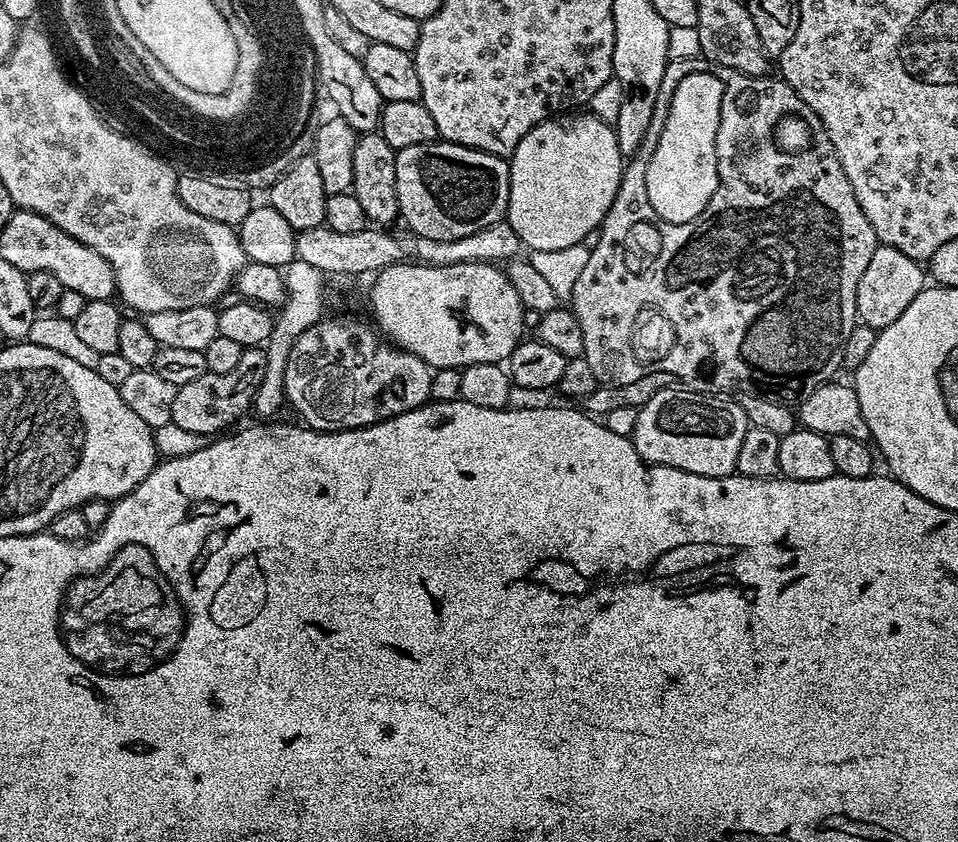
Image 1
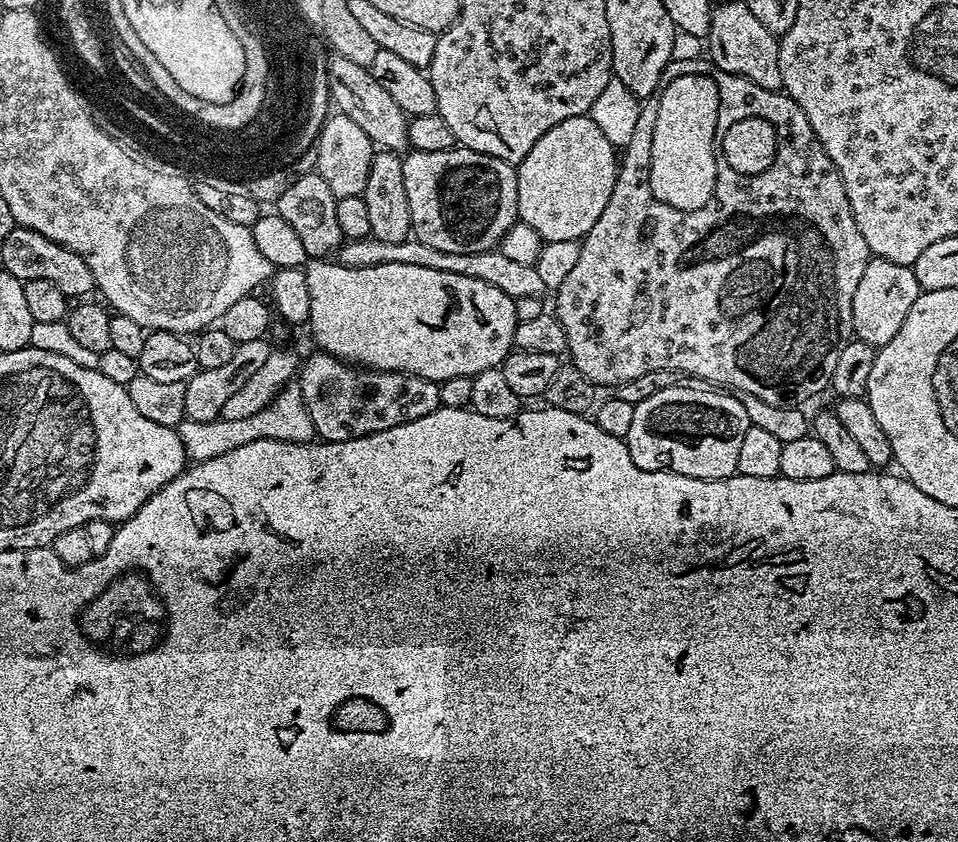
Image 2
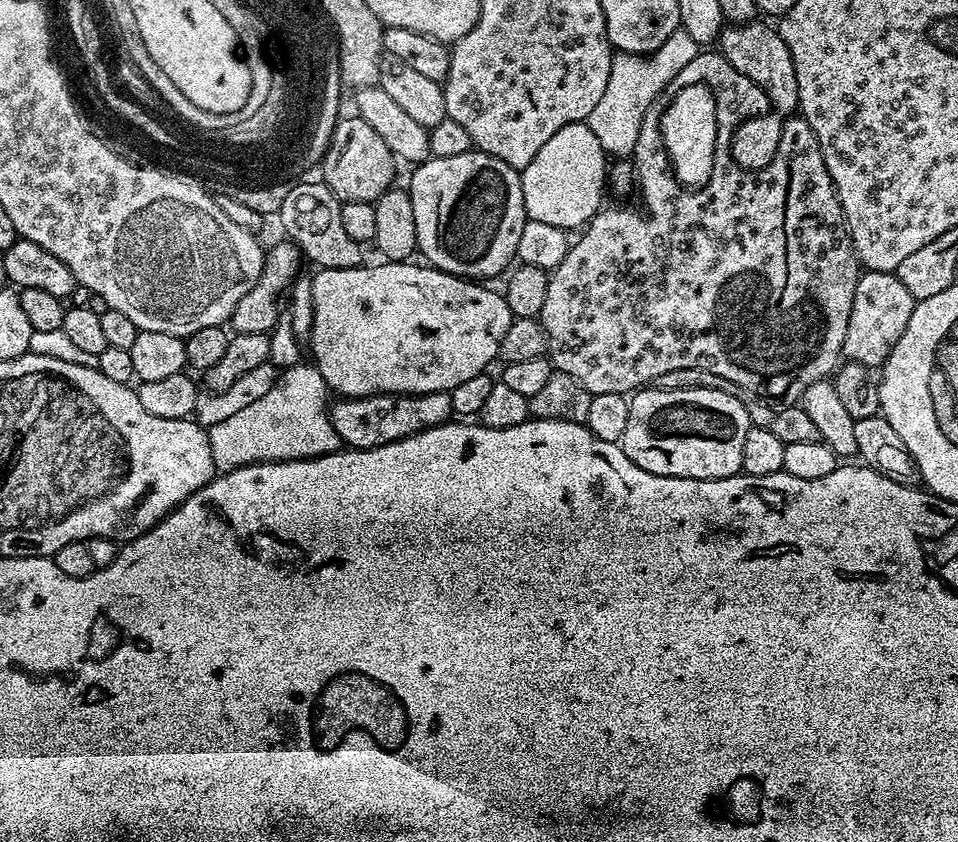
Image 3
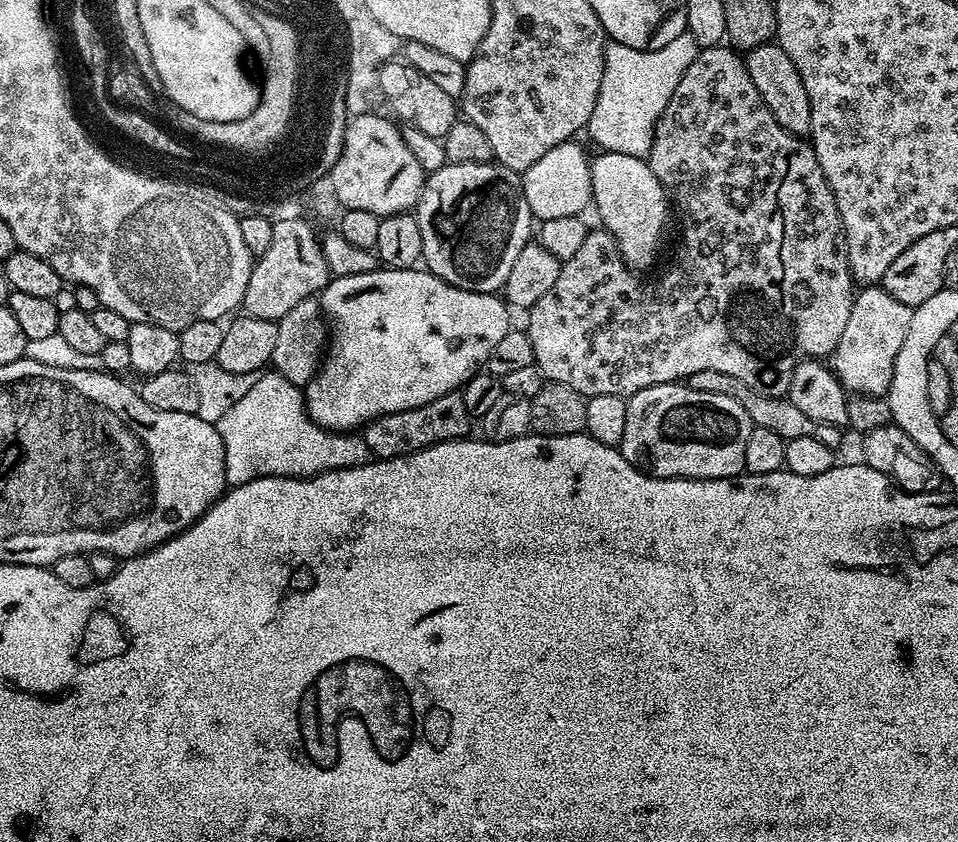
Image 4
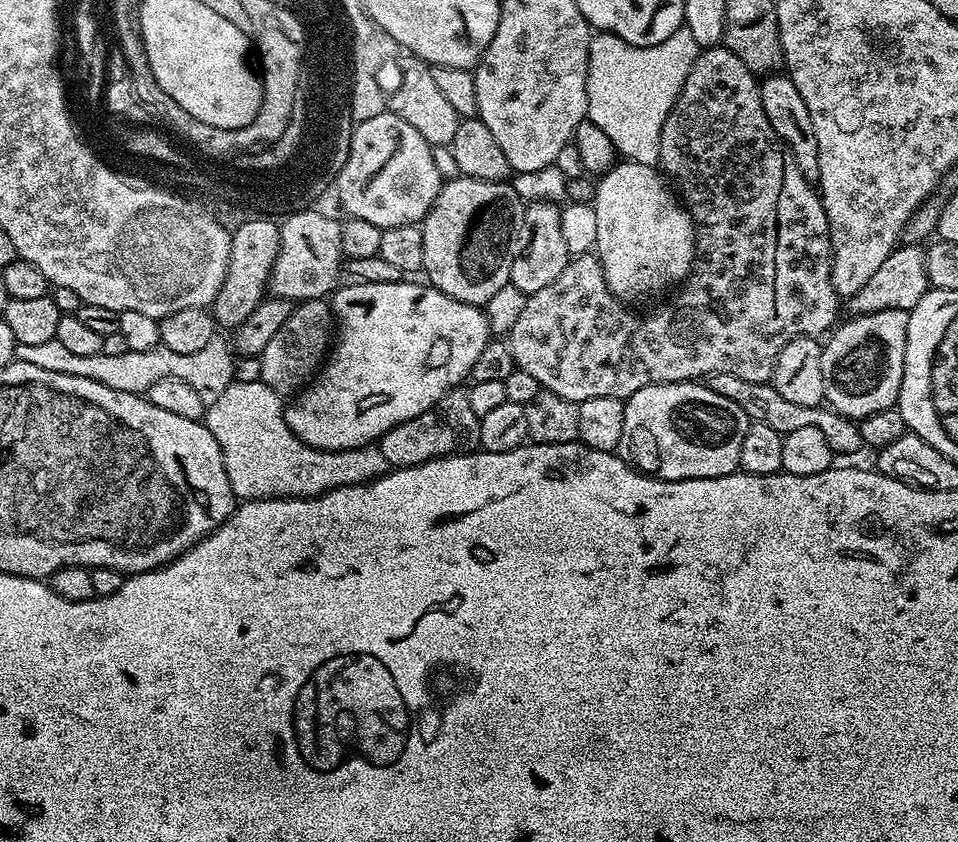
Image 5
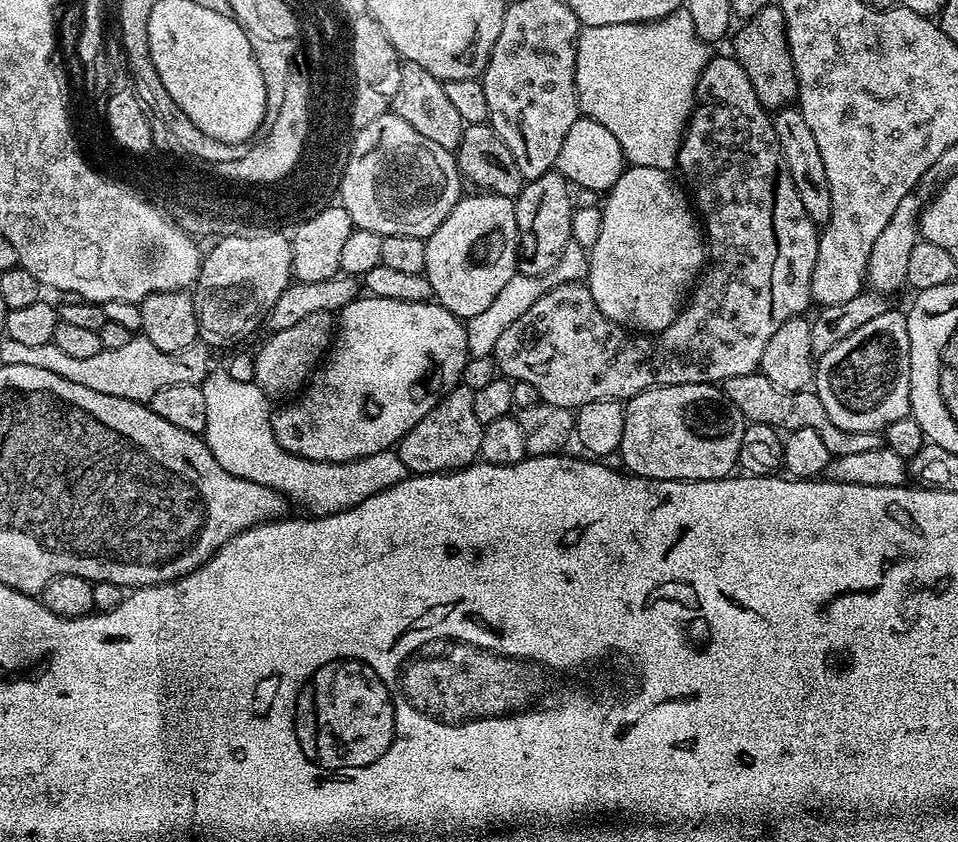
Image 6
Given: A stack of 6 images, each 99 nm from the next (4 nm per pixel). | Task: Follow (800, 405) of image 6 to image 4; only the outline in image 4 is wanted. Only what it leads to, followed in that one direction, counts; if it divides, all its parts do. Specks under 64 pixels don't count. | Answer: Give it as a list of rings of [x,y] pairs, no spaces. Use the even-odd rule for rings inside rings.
[[[698,370],[698,374],[688,376],[686,383],[690,390],[702,390],[702,394],[722,394],[726,398],[734,398],[734,402],[738,402],[738,406],[742,406],[746,414],[750,414],[755,427],[774,430],[774,434],[778,434],[786,442],[794,438],[814,438],[836,450],[844,440],[845,433],[841,429],[830,426],[826,422],[814,422],[814,418],[802,414],[802,410],[798,410],[794,402],[790,402],[783,396],[770,398],[757,392],[749,392],[747,386],[738,382],[738,378],[730,374],[722,374],[718,370]]]

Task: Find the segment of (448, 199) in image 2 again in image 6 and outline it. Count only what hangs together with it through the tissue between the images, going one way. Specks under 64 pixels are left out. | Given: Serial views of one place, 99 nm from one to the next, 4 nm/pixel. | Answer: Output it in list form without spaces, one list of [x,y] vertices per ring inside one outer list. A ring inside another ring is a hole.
[[[461,195],[446,222],[424,241],[426,266],[422,275],[430,282],[435,303],[465,322],[474,314],[482,314],[498,298],[502,286],[517,275],[518,238],[513,197]]]

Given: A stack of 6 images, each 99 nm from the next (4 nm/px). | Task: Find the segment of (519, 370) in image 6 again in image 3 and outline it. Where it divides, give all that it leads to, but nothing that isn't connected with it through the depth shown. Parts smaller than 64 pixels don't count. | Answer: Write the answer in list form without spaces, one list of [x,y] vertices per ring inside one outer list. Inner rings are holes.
[[[700,50],[700,51],[699,51],[699,52],[698,52],[698,54],[697,54],[697,57],[696,57],[696,64],[687,64],[687,65],[686,65],[686,66],[682,66],[682,70],[678,70],[678,74],[674,74],[674,78],[673,78],[673,79],[672,79],[672,81],[671,81],[671,82],[670,82],[670,83],[669,83],[669,84],[668,84],[668,87],[667,87],[667,88],[665,88],[665,90],[664,90],[664,94],[663,94],[663,99],[659,99],[659,100],[656,100],[656,101],[654,101],[654,103],[652,103],[652,105],[651,105],[651,106],[650,106],[650,110],[646,110],[646,118],[642,118],[642,130],[638,130],[638,142],[637,142],[637,143],[636,143],[636,150],[635,150],[635,153],[634,153],[634,176],[635,176],[635,179],[636,179],[636,180],[637,180],[637,181],[638,181],[638,192],[639,192],[639,188],[640,188],[640,192],[641,192],[641,194],[642,194],[642,195],[644,195],[644,204],[645,204],[645,206],[646,206],[646,207],[648,207],[648,216],[639,216],[639,214],[638,214],[638,213],[636,213],[636,212],[631,212],[631,210],[630,210],[630,209],[628,209],[628,208],[608,208],[608,206],[604,206],[604,207],[601,207],[601,209],[600,209],[600,211],[599,211],[599,212],[597,212],[597,213],[596,213],[596,215],[595,215],[595,216],[593,216],[593,217],[592,217],[592,219],[591,219],[591,220],[589,220],[589,221],[588,221],[588,223],[587,223],[587,225],[586,225],[586,227],[585,227],[585,228],[584,228],[584,229],[583,229],[583,231],[581,231],[581,232],[580,232],[580,233],[579,233],[579,235],[577,235],[577,236],[580,236],[580,235],[581,235],[581,236],[580,236],[580,237],[578,237],[578,238],[577,238],[577,240],[574,240],[574,243],[573,243],[573,244],[572,244],[572,245],[571,245],[571,247],[569,247],[569,250],[568,250],[568,252],[567,252],[567,253],[566,253],[566,255],[565,255],[565,257],[564,257],[564,258],[562,258],[562,262],[561,262],[561,264],[560,264],[560,265],[558,265],[558,267],[556,267],[556,268],[554,268],[554,269],[553,269],[553,270],[551,270],[551,272],[550,272],[550,275],[549,275],[549,277],[548,277],[548,285],[547,285],[547,286],[546,286],[546,300],[545,300],[545,301],[544,301],[544,303],[543,303],[543,304],[542,304],[542,308],[541,308],[541,312],[540,312],[540,315],[539,315],[539,317],[538,317],[538,319],[539,319],[539,322],[540,322],[540,324],[541,324],[541,326],[543,326],[543,327],[544,327],[544,329],[545,329],[545,330],[546,330],[546,334],[547,334],[547,335],[548,335],[548,351],[549,351],[549,353],[550,353],[550,359],[551,359],[551,361],[552,361],[552,367],[553,367],[553,369],[555,369],[555,371],[557,371],[557,372],[561,372],[561,373],[562,373],[562,374],[568,374],[568,375],[570,375],[570,377],[572,377],[572,378],[574,378],[574,379],[576,379],[576,380],[577,380],[577,381],[578,381],[578,382],[579,382],[579,383],[580,383],[580,384],[581,384],[581,385],[582,385],[582,386],[583,386],[583,387],[584,387],[584,388],[585,388],[585,389],[586,389],[586,390],[587,390],[587,391],[588,391],[588,392],[591,392],[591,393],[592,393],[592,395],[593,395],[593,396],[597,396],[597,395],[598,395],[598,394],[632,394],[632,393],[635,393],[635,392],[636,392],[636,391],[637,391],[637,390],[639,390],[639,389],[641,389],[641,388],[643,388],[643,387],[645,387],[645,386],[648,386],[648,385],[651,385],[651,384],[652,384],[652,383],[653,383],[653,382],[655,382],[655,380],[657,380],[657,379],[658,379],[658,378],[662,378],[662,374],[666,374],[666,373],[668,373],[668,372],[669,372],[669,371],[670,371],[670,370],[686,370],[686,369],[687,369],[687,368],[701,368],[701,369],[702,369],[702,370],[706,370],[706,371],[707,371],[707,372],[709,372],[709,373],[710,373],[710,374],[718,374],[718,375],[719,375],[719,376],[721,376],[721,377],[722,377],[722,378],[726,378],[726,379],[727,379],[727,380],[729,380],[729,381],[730,381],[730,382],[734,382],[734,386],[742,386],[742,390],[743,390],[743,391],[744,391],[744,393],[746,393],[746,394],[747,394],[747,395],[748,395],[748,396],[760,396],[760,397],[761,397],[761,398],[763,398],[763,399],[764,399],[764,402],[765,402],[765,405],[768,405],[768,406],[796,406],[796,405],[799,405],[799,403],[800,403],[800,397],[801,397],[801,396],[803,396],[803,394],[804,394],[804,391],[805,391],[805,390],[806,390],[806,386],[814,386],[814,382],[818,382],[818,381],[819,381],[819,380],[827,380],[827,379],[829,379],[829,377],[831,377],[831,376],[832,376],[832,375],[833,375],[833,373],[835,373],[835,372],[836,372],[836,370],[837,370],[837,368],[838,368],[838,365],[839,365],[839,364],[840,364],[840,363],[841,363],[841,360],[842,360],[842,357],[843,357],[843,356],[844,356],[844,343],[845,343],[845,342],[846,342],[846,326],[850,326],[850,306],[854,306],[854,286],[858,286],[858,282],[859,282],[859,281],[860,281],[860,274],[861,274],[861,271],[862,271],[862,265],[861,265],[861,263],[860,263],[860,261],[859,261],[859,260],[857,260],[857,258],[856,258],[856,251],[855,251],[855,250],[854,250],[854,246],[853,246],[853,245],[852,245],[852,239],[851,239],[851,238],[850,238],[850,234],[849,234],[849,233],[848,233],[848,221],[847,221],[847,220],[845,220],[845,219],[844,219],[844,211],[843,211],[843,210],[842,210],[842,206],[841,206],[841,205],[840,205],[840,203],[839,203],[839,202],[838,202],[838,194],[837,194],[837,193],[836,193],[836,187],[835,187],[835,186],[834,186],[834,182],[833,182],[833,181],[832,181],[832,179],[831,179],[831,178],[830,178],[830,170],[826,170],[826,162],[825,162],[825,161],[824,161],[824,155],[823,155],[823,154],[822,154],[822,150],[821,150],[821,149],[820,149],[820,147],[819,147],[819,146],[818,146],[818,138],[817,138],[817,137],[816,137],[816,135],[815,135],[815,134],[814,134],[814,130],[810,130],[810,126],[809,126],[809,125],[808,125],[808,124],[807,124],[807,122],[806,122],[806,121],[805,121],[805,120],[804,120],[804,119],[803,119],[803,118],[788,118],[788,119],[785,119],[785,120],[784,120],[784,121],[783,121],[783,128],[782,128],[782,130],[781,130],[781,141],[780,141],[780,142],[779,142],[779,143],[778,143],[778,150],[777,150],[777,153],[776,153],[776,154],[774,154],[774,158],[773,158],[773,161],[772,161],[772,162],[770,162],[770,164],[769,164],[769,165],[768,165],[768,166],[766,166],[766,167],[765,167],[765,168],[764,168],[764,169],[758,169],[758,170],[756,170],[756,171],[748,171],[748,170],[746,170],[746,169],[743,169],[743,168],[742,168],[742,166],[740,166],[740,165],[739,165],[739,164],[738,164],[738,162],[736,162],[736,161],[735,161],[735,160],[734,160],[734,158],[733,158],[733,157],[732,157],[732,156],[731,156],[731,138],[732,138],[732,136],[733,136],[733,135],[734,135],[734,133],[735,133],[735,130],[736,130],[736,127],[737,127],[737,126],[739,126],[739,124],[740,124],[740,123],[742,123],[742,122],[743,122],[743,121],[744,121],[744,120],[746,120],[746,119],[752,119],[752,118],[754,118],[754,117],[755,117],[755,116],[758,116],[758,115],[766,115],[766,114],[768,114],[768,113],[769,113],[769,112],[770,112],[770,105],[769,105],[769,103],[768,103],[768,99],[767,99],[767,98],[766,98],[766,94],[762,94],[762,90],[761,90],[761,89],[760,89],[760,88],[759,88],[759,87],[758,87],[758,86],[754,86],[754,82],[750,82],[750,78],[746,78],[746,74],[738,74],[738,70],[734,70],[734,66],[730,66],[730,62],[729,62],[729,61],[728,61],[728,60],[727,60],[727,58],[726,58],[726,57],[724,57],[724,56],[721,56],[721,55],[720,55],[720,53],[719,53],[719,51],[716,51],[716,50]],[[700,76],[712,76],[712,84],[711,84],[711,85],[710,85],[710,86],[709,86],[709,90],[711,90],[711,91],[712,91],[712,92],[720,92],[720,111],[718,111],[718,112],[717,112],[717,140],[716,140],[716,156],[715,156],[715,157],[714,157],[714,158],[713,158],[713,170],[712,170],[712,173],[711,173],[711,174],[710,174],[710,176],[709,176],[709,180],[708,180],[708,181],[707,181],[707,182],[706,182],[706,183],[704,183],[704,184],[703,184],[703,187],[697,187],[697,188],[696,188],[696,189],[695,189],[695,190],[681,190],[681,188],[682,188],[682,185],[681,185],[681,183],[680,183],[680,182],[679,182],[679,180],[677,180],[677,179],[675,179],[675,178],[674,178],[674,175],[673,175],[673,171],[672,171],[672,162],[671,162],[671,158],[669,158],[669,156],[668,156],[668,154],[667,154],[667,151],[666,151],[666,150],[665,150],[665,149],[664,149],[664,144],[663,144],[663,134],[662,134],[662,130],[661,130],[661,129],[660,129],[660,117],[661,117],[661,116],[662,116],[662,115],[663,115],[663,113],[664,113],[664,110],[665,110],[665,105],[666,105],[666,104],[665,104],[665,101],[668,101],[668,102],[669,102],[669,101],[670,101],[670,100],[672,100],[672,99],[674,99],[674,97],[675,97],[675,94],[676,94],[676,92],[678,92],[678,91],[680,91],[680,90],[682,90],[682,89],[683,89],[683,88],[684,88],[684,87],[686,87],[686,86],[690,86],[690,85],[691,85],[691,84],[700,84]],[[663,99],[664,99],[664,100],[665,100],[665,101],[664,101],[664,100],[663,100]],[[792,119],[796,119],[796,120],[792,120]],[[635,159],[636,159],[636,160],[635,160]],[[679,190],[680,190],[680,191],[682,191],[682,192],[679,192]]]

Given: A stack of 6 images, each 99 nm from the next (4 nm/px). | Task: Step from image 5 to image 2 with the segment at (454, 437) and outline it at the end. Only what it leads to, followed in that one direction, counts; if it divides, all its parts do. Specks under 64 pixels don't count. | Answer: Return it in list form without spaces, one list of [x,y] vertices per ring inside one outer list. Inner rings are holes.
[[[313,351],[308,361],[303,361],[298,372],[298,383],[310,422],[316,436],[324,442],[342,442],[362,438],[414,418],[426,418],[442,405],[440,385],[435,380],[418,378],[405,372],[374,372],[359,366],[349,366],[329,352]]]

